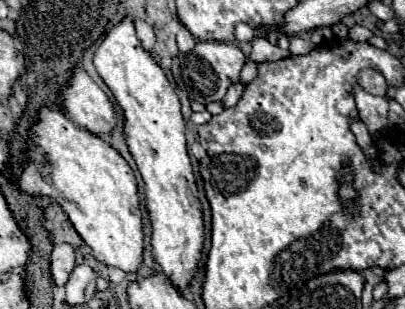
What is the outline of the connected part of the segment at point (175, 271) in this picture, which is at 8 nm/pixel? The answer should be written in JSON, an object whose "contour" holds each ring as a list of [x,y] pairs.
{"contour":[[[125,17],[107,33],[95,53],[95,67],[125,113],[127,145],[145,181],[147,211],[153,225],[151,243],[155,261],[171,285],[177,287],[177,291],[183,291],[197,275],[205,233],[201,201],[195,185],[197,181],[187,155],[185,121],[179,97],[157,61],[143,49],[135,35],[131,17]]]}

